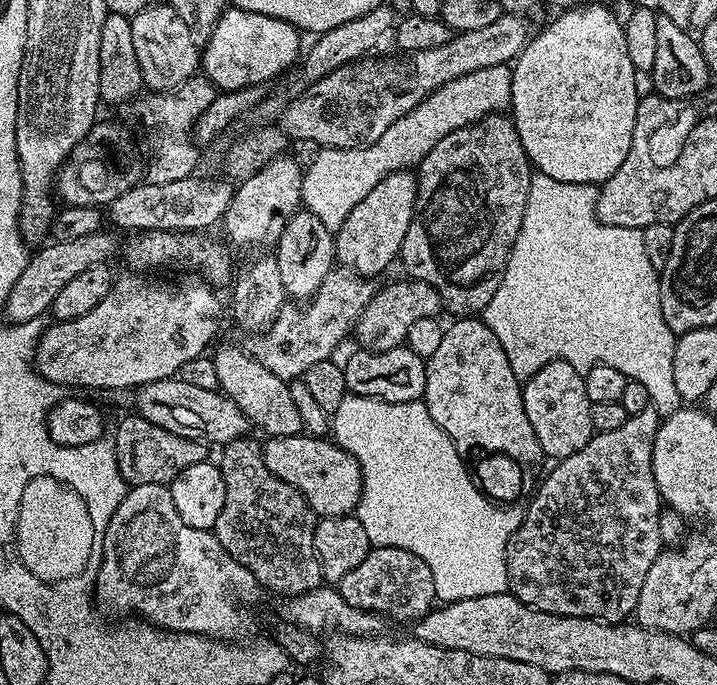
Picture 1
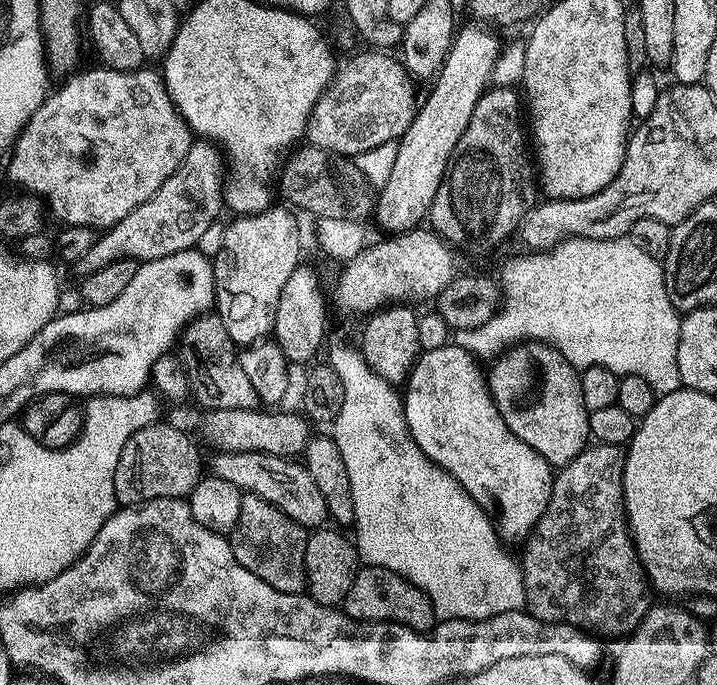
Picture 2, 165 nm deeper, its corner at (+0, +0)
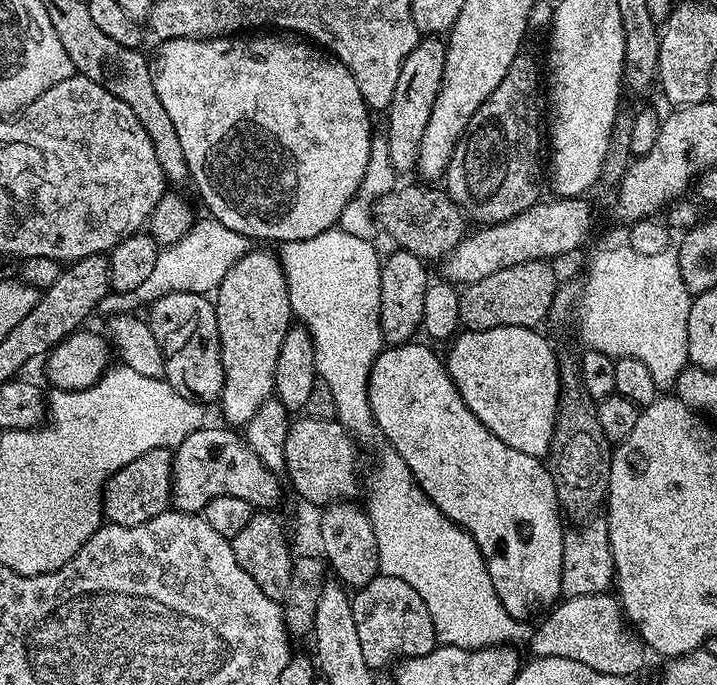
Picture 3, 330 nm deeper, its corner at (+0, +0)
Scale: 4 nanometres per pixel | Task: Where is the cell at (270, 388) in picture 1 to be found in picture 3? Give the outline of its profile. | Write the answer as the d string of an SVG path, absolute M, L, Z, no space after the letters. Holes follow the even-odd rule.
M169 292L154 300L146 312L146 321L164 356L163 378L180 395L189 396L204 406L219 401L224 385L220 361L220 339L216 305L207 295Z

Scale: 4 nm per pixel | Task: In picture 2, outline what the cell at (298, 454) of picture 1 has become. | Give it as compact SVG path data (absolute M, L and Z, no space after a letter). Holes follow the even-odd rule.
M221 452L215 457L211 471L218 478L226 478L241 493L261 496L278 510L282 510L294 522L298 522L305 530L323 528L329 523L326 498L322 498L322 490L314 486L314 478L310 478L303 463L286 456L275 456L265 452Z

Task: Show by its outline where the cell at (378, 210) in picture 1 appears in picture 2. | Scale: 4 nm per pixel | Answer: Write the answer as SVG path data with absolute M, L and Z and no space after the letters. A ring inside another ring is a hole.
M461 27L457 31L444 65L434 77L436 85L429 90L425 100L423 97L410 126L400 136L396 145L396 157L394 166L390 169L390 178L386 186L379 189L374 200L374 217L376 216L377 222L385 228L385 233L406 232L409 228L423 225L428 220L428 211L432 209L434 194L438 194L438 186L442 182L448 163L452 161L452 155L458 146L458 138L462 138L462 134L466 132L466 126L470 124L470 114L474 114L478 98L489 87L494 62L499 56L500 44L497 44L495 38L488 33L491 31L487 27L472 27L476 28Z

